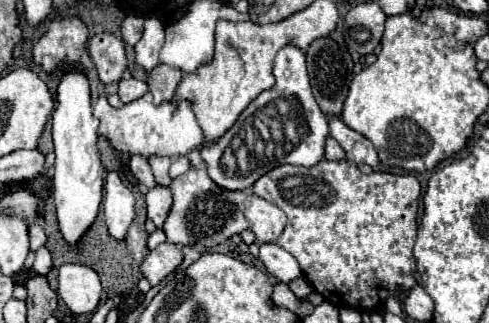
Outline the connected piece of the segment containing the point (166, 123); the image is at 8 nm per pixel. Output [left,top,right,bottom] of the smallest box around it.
[93,92,205,168]

